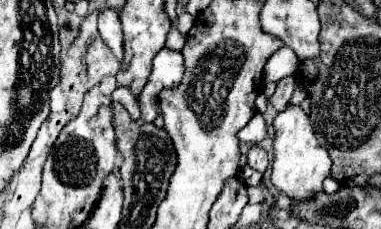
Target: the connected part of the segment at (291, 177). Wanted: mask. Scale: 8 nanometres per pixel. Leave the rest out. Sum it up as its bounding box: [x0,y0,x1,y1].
[272,106,330,200]

